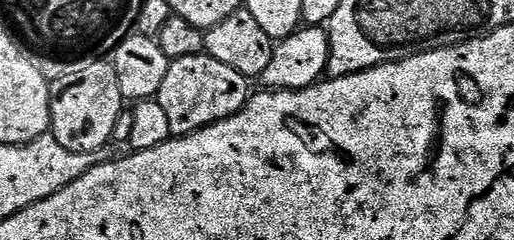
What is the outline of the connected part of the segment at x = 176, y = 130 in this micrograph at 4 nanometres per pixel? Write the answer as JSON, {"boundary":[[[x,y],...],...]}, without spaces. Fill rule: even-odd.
{"boundary":[[[203,52],[171,61],[168,76],[164,76],[164,84],[160,84],[156,101],[168,116],[171,135],[194,134],[239,114],[252,97],[250,86],[251,79],[236,72],[236,68],[228,68],[228,64]]]}

